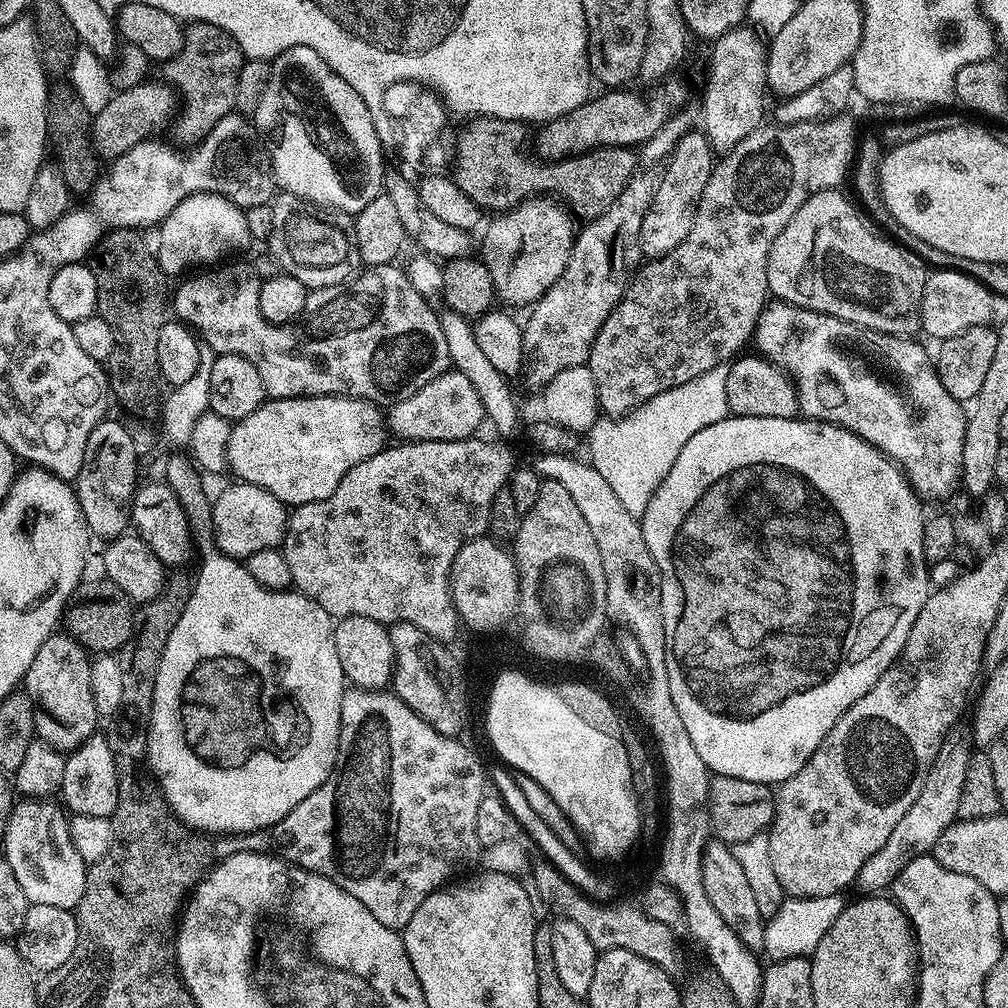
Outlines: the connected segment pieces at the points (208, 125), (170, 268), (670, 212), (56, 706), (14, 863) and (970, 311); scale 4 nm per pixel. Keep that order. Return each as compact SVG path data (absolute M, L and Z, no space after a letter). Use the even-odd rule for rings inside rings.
M192 22L184 33L184 45L172 60L163 61L163 79L178 93L178 100L184 105L180 117L172 128L172 136L180 144L195 146L204 139L222 118L233 115L236 108L238 77L246 57L240 51L234 38L212 24Z
M199 192L178 202L178 206L174 206L174 210L170 210L170 214L158 226L160 241L156 248L154 244L154 255L161 272L168 278L176 275L179 277L189 270L216 266L235 257L232 256L235 252L240 252L247 244L253 243L244 214L245 209L213 192Z
M690 130L674 146L668 163L660 174L656 184L656 193L650 202L650 210L642 218L642 230L638 241L638 249L648 260L656 260L660 256L670 254L686 234L690 234L690 222L696 213L696 203L704 189L714 163L714 153L708 145L703 131Z
M53 634L38 646L30 670L22 681L23 691L32 700L32 727L35 735L61 754L74 751L97 731L98 713L90 686L89 653L66 634Z
M38 798L20 803L13 807L2 834L2 857L10 864L13 882L21 887L29 904L75 909L88 874L86 863L73 850L68 838L65 813L59 807L56 809L48 804L52 802L43 802Z
M929 271L918 303L920 328L926 335L933 336L936 342L949 340L951 336L965 332L968 328L991 325L992 303L994 303L992 293L974 278L957 272Z

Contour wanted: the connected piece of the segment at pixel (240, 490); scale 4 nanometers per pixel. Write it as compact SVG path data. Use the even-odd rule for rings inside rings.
M232 482L232 485L211 501L212 536L221 553L233 558L246 558L258 554L258 550L280 548L284 532L288 528L289 509L270 490L262 490L253 484Z

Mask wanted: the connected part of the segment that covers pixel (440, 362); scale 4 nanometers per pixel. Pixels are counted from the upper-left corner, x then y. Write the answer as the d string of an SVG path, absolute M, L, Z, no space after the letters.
M236 262L184 278L189 280L181 279L176 293L173 296L171 293L170 308L173 313L176 311L175 319L191 328L215 353L238 354L252 363L254 370L258 370L258 378L262 378L265 393L273 400L296 396L349 396L377 406L391 406L410 398L410 394L418 394L426 382L449 371L448 347L437 309L432 309L428 305L431 303L414 290L407 275L401 269L399 272L395 263L365 267L360 270L364 272L357 276L355 273L342 284L311 289L300 317L290 324L271 324L262 318L256 293L260 277L251 263L232 263Z

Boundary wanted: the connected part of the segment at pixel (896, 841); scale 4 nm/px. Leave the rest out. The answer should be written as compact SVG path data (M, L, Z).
M955 738L944 741L926 774L926 782L922 782L922 790L918 798L914 798L914 806L910 806L910 810L902 814L898 826L890 830L886 844L876 854L870 854L870 858L866 858L860 872L857 873L854 884L856 888L861 888L861 893L880 894L891 889L894 878L898 878L903 868L914 857L929 853L942 830L958 819L956 814L958 798L962 790L962 782L965 781L966 766L970 755L969 745L965 744L959 744Z

